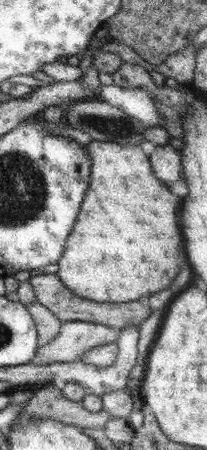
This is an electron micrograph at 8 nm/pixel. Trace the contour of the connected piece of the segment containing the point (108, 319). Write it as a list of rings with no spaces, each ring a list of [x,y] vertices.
[[[56,273],[39,274],[28,281],[35,291],[37,302],[45,305],[62,322],[90,322],[91,324],[104,324],[109,328],[120,331],[127,325],[135,325],[137,328],[145,318],[151,315],[151,309],[141,302],[104,303],[95,302],[91,299],[76,295],[74,291],[67,288]]]

